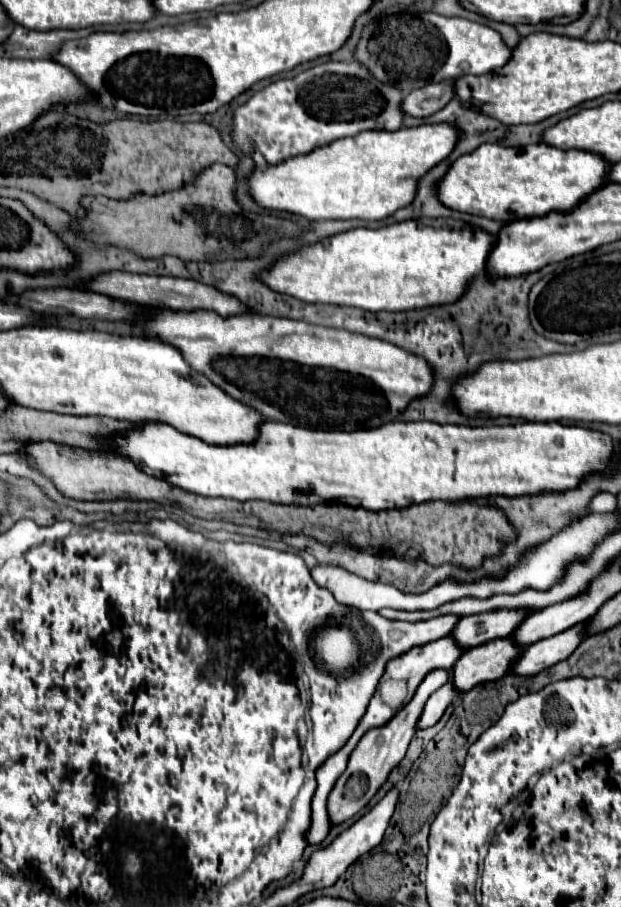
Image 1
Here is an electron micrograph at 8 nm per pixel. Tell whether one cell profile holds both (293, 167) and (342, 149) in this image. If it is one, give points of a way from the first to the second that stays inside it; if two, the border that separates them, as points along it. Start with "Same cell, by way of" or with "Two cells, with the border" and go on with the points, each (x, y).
Same cell, by way of (317, 160)

